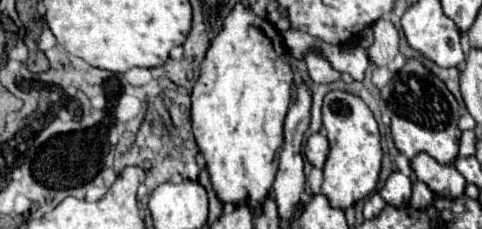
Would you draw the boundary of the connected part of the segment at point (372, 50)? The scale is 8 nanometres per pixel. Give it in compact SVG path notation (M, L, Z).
M380 19L372 25L372 31L374 31L374 43L366 49L366 53L376 67L384 67L392 63L394 57L398 55L398 41L400 41L398 29L390 19Z

